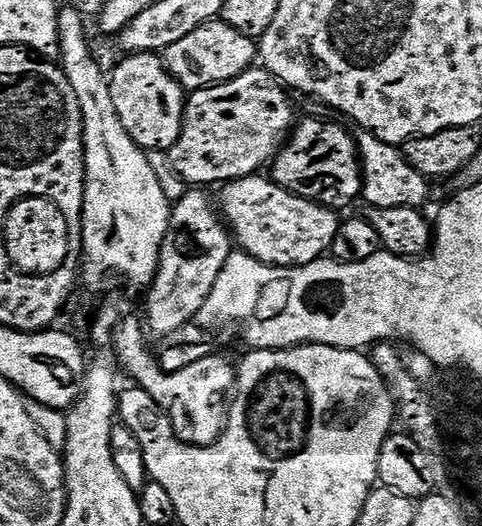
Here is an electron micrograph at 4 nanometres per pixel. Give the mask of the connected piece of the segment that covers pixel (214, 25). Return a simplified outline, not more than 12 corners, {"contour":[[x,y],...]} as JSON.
{"contour":[[217,18],[162,52],[195,90],[230,82],[258,60],[253,37]]}

